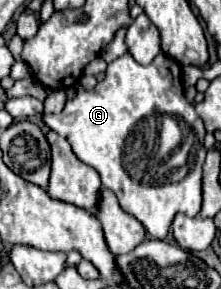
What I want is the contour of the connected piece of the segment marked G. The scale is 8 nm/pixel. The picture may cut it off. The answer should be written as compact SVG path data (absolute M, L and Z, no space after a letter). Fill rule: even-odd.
M131 54L115 58L107 64L105 78L93 90L79 90L59 114L43 114L43 124L69 140L75 156L99 172L103 186L115 192L119 206L135 216L151 238L163 240L177 212L187 216L199 214L205 162L205 148L201 148L201 142L205 128L193 104L183 94L179 64L169 56L159 54L147 66L135 62ZM161 114L179 116L195 130L191 132L189 160L179 168L171 166L171 162L157 164L155 154L159 142L155 134Z

